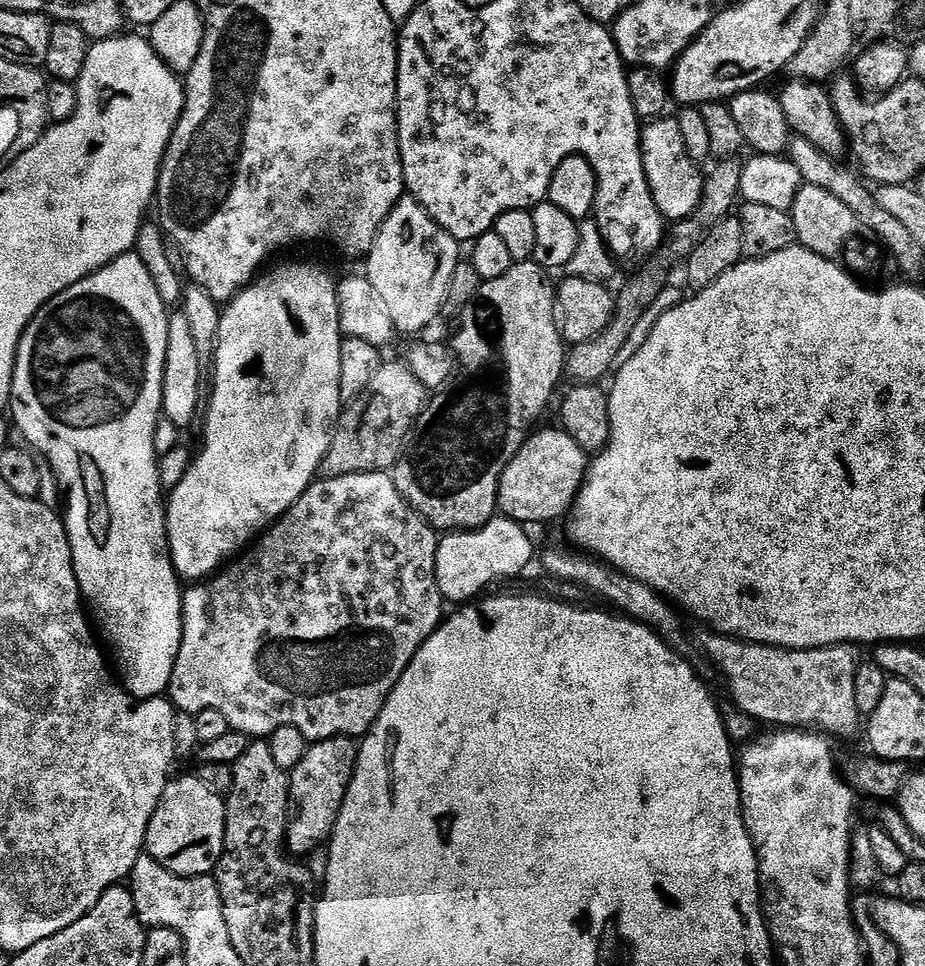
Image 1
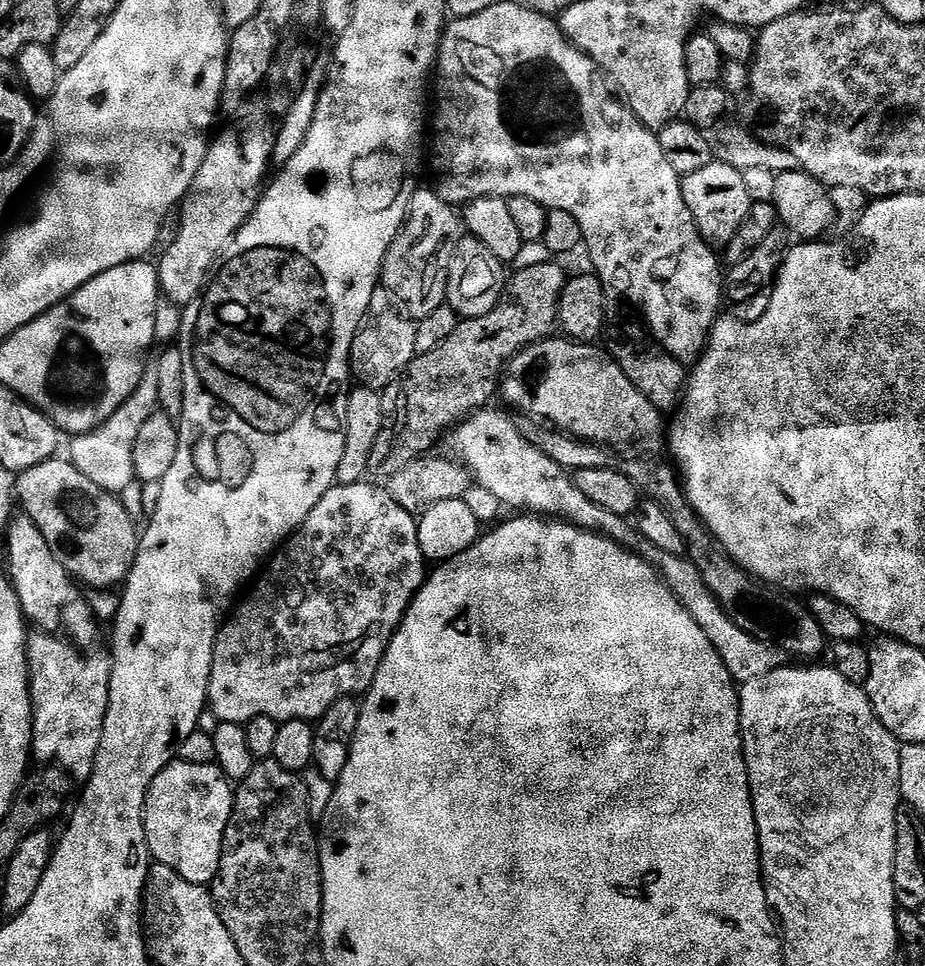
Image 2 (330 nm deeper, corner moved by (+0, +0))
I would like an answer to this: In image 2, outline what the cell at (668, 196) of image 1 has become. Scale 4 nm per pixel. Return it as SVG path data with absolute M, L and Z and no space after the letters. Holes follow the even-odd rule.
M714 162L710 166L702 166L702 170L694 170L694 174L683 177L682 198L686 198L686 206L690 206L690 214L702 234L702 238L713 246L727 246L730 238L738 234L738 226L750 214L753 200L746 190L744 173L734 166Z

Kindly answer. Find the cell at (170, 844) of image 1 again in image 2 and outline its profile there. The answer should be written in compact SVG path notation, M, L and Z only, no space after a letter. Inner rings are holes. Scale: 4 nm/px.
M179 758L154 778L144 803L144 829L151 859L170 866L186 882L211 885L222 862L222 842L232 817L234 784L220 765L191 764Z

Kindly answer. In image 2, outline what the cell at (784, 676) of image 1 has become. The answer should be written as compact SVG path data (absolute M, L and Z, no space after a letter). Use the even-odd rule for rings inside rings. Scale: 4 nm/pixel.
M485 406L479 412L467 416L446 436L447 451L468 469L475 483L486 486L486 490L490 490L490 494L494 494L494 498L498 498L505 509L516 508L512 510L576 524L589 532L599 532L643 556L660 573L672 593L682 602L684 609L694 618L694 622L702 626L706 638L710 638L710 642L718 650L726 670L730 670L737 685L782 667L786 654L781 648L754 638L746 630L742 630L742 626L734 623L710 586L706 586L698 566L694 566L687 555L666 554L666 550L650 546L650 542L646 542L625 517L590 502L590 498L586 498L586 494L578 490L573 473L554 462L554 458L547 456L525 433L523 436L519 426L507 416L507 411L499 412L492 407Z

